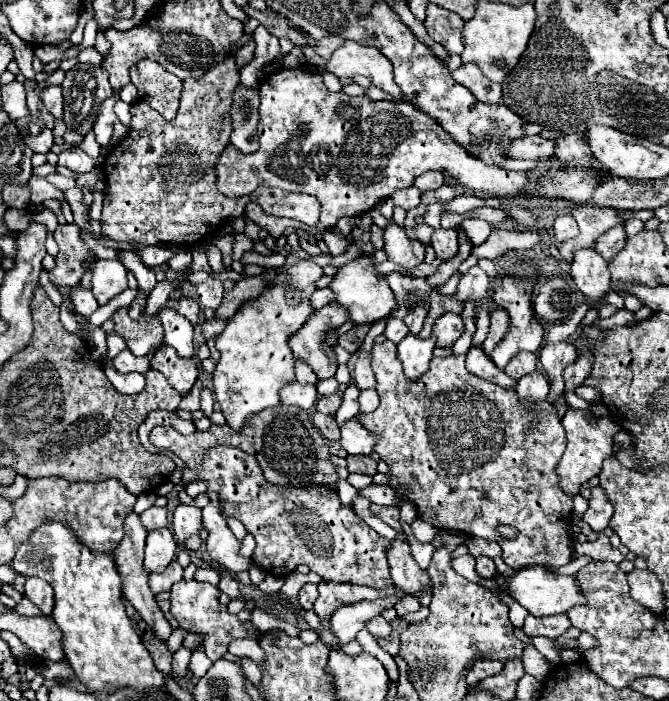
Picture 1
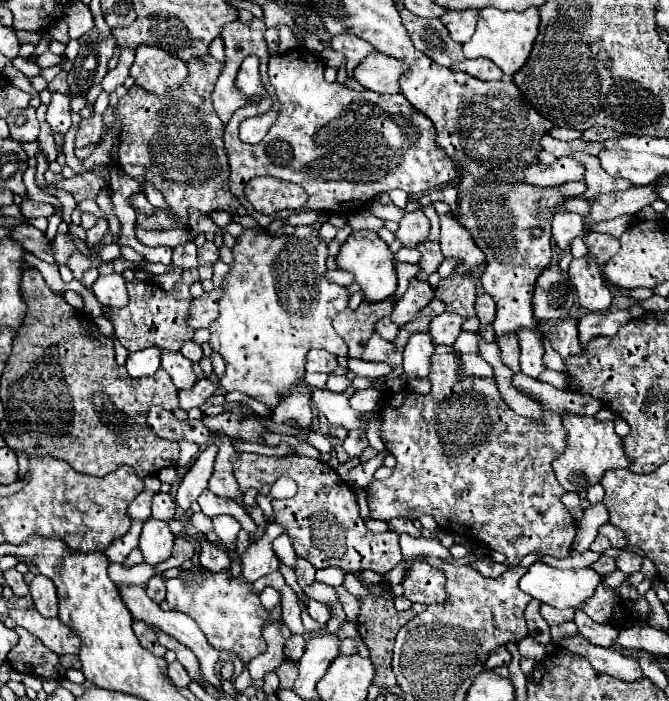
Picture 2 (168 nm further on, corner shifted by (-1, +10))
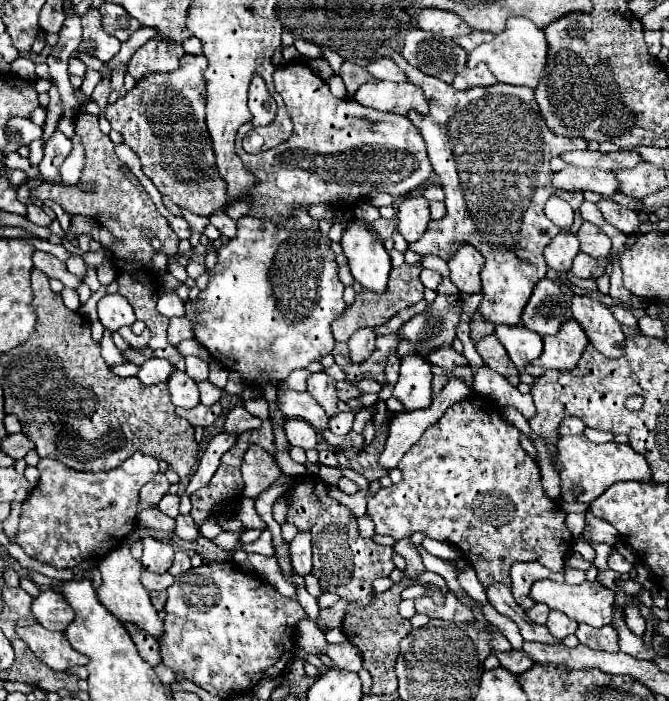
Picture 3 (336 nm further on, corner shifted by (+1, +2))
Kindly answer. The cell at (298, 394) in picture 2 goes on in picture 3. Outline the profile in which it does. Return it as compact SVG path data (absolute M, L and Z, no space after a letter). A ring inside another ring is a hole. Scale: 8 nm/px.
M287 420L285 436L291 446L299 446L301 450L313 450L317 446L317 434L305 420Z

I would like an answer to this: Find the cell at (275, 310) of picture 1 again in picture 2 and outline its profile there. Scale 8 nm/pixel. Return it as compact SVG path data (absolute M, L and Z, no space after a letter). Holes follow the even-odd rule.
M297 226L293 236L271 236L267 232L245 230L233 248L235 264L223 280L223 296L219 300L219 318L209 326L211 348L225 360L225 374L219 386L225 392L241 392L273 410L285 390L303 380L305 356L311 348L323 348L337 356L347 356L347 346L333 330L335 316L347 308L347 288L325 280L327 246L317 240L313 226Z

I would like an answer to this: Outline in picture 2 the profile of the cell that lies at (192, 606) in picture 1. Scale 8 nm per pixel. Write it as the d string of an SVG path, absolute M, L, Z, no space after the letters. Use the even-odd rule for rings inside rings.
M201 570L199 574L189 572L189 574L167 580L167 604L169 608L191 616L199 624L199 628L205 632L207 642L213 648L235 650L241 654L243 662L249 662L251 658L267 650L265 640L261 636L261 628L265 620L281 616L281 608L267 612L259 596L251 592L251 584L247 584L243 578L233 580L229 572L213 574L213 572Z

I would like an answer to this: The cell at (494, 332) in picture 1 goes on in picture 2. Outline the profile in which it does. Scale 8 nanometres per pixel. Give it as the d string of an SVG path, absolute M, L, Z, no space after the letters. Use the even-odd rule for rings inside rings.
M479 294L477 296L477 302L475 302L475 310L477 310L477 318L479 318L479 326L481 326L481 332L485 336L487 342L493 342L495 340L495 334L491 330L491 322L495 318L495 312L497 312L497 304L493 302L493 298L489 298L489 294Z

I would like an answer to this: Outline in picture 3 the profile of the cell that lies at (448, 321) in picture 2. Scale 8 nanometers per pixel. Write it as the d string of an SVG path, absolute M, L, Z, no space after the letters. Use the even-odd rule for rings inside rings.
M451 346L449 348L439 348L429 354L429 362L443 368L445 372L451 372L455 366L465 366L467 360L463 354L457 354Z

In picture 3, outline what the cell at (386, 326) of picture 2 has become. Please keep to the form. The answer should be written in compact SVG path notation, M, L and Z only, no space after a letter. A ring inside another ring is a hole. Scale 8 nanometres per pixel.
M361 328L349 338L349 358L353 364L365 362L375 350L375 334L373 328Z

